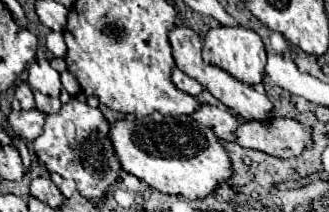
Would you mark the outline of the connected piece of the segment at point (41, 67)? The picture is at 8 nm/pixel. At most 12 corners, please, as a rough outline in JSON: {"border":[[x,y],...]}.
{"border":[[47,62],[29,64],[31,90],[57,98],[61,92],[59,72]]}

